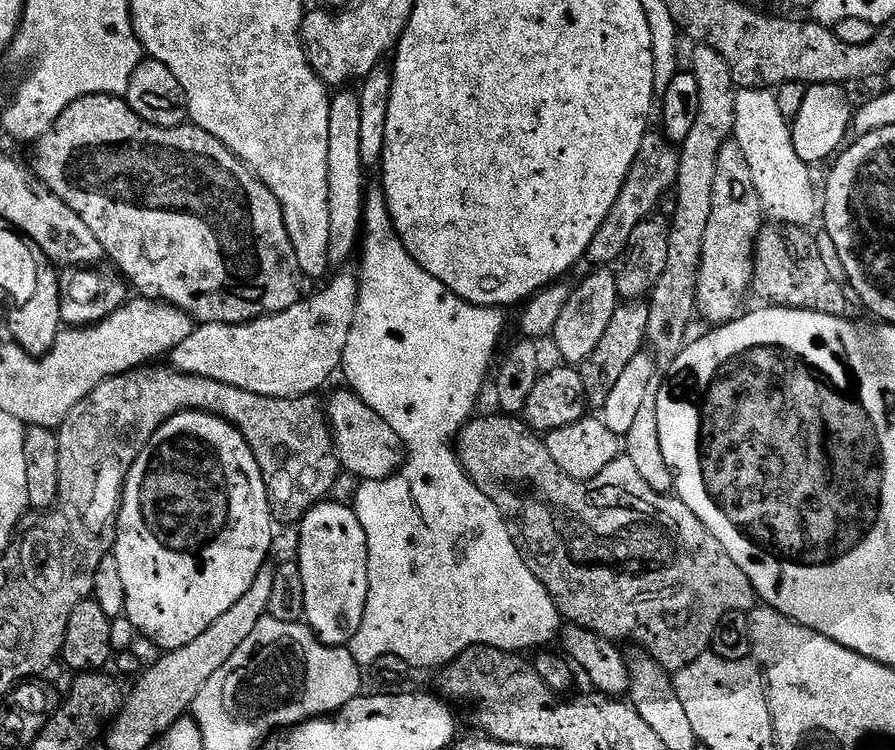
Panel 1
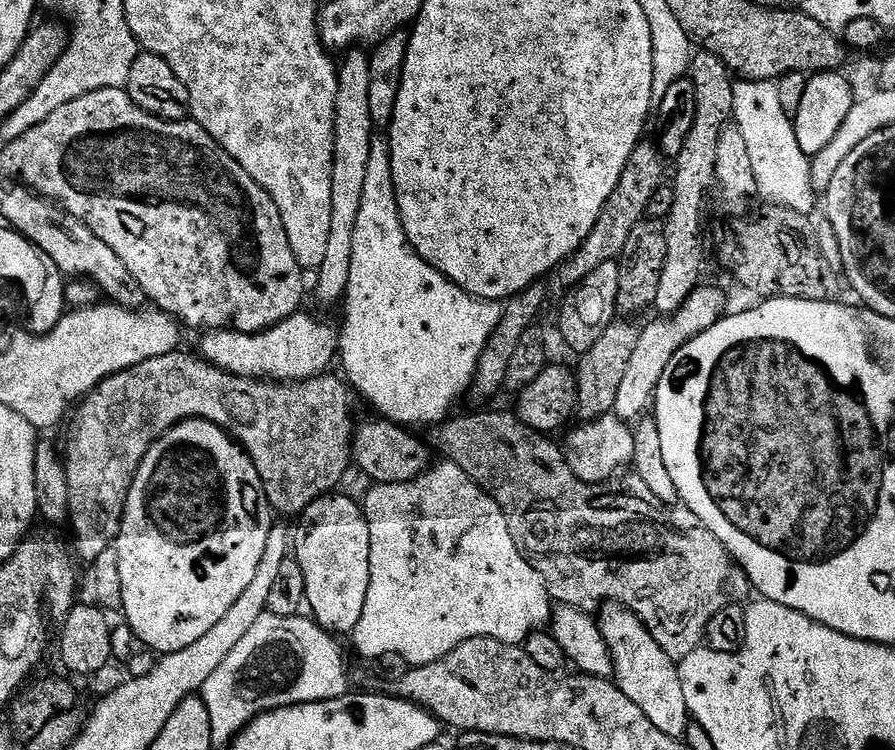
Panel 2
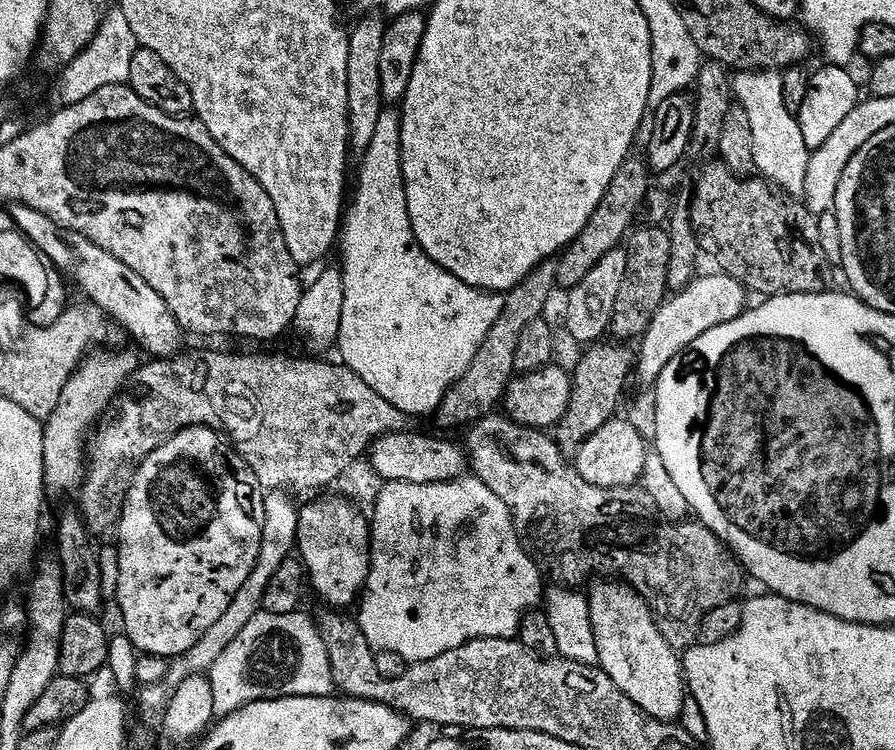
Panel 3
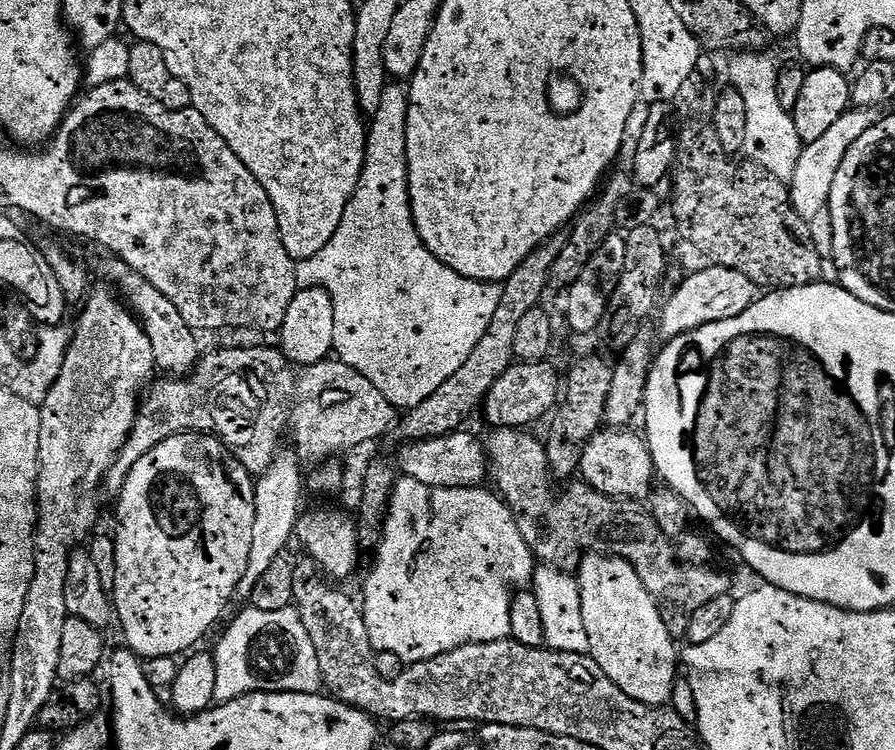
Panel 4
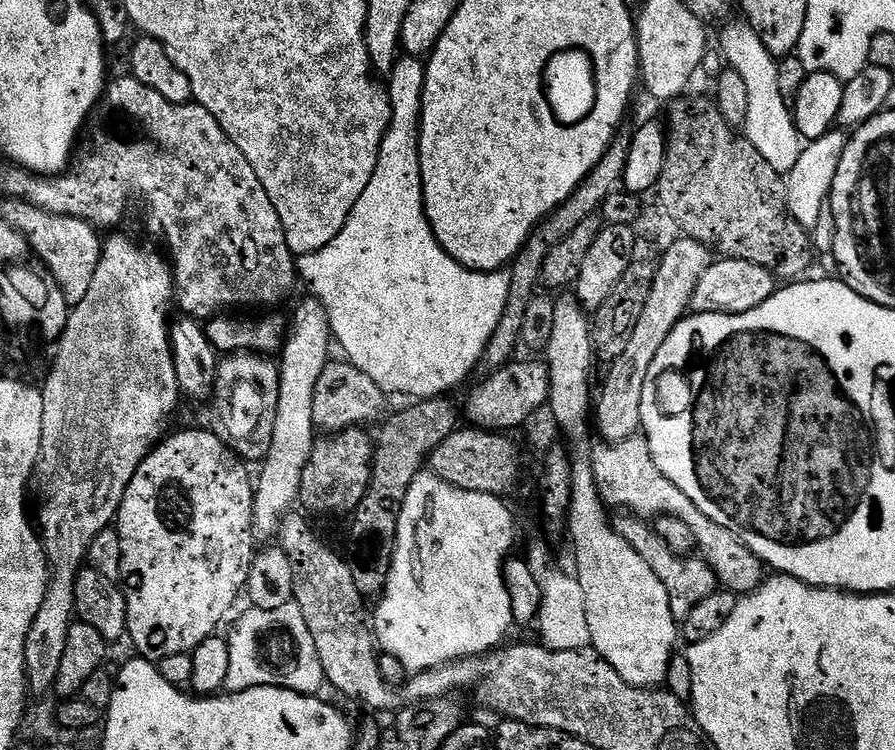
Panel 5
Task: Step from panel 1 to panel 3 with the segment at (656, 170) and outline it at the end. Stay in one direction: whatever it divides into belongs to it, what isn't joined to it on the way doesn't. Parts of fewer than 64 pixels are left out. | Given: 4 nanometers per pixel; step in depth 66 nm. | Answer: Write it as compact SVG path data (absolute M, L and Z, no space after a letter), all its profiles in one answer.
M636 154L629 155L627 160L622 162L618 174L614 174L614 182L610 182L610 190L602 198L598 210L590 214L590 222L582 234L572 244L567 245L556 260L556 287L560 290L571 290L610 254L610 250L621 247L626 237L631 233L636 224L638 206L642 206L642 198L646 198L650 187L650 169L647 159L636 157Z

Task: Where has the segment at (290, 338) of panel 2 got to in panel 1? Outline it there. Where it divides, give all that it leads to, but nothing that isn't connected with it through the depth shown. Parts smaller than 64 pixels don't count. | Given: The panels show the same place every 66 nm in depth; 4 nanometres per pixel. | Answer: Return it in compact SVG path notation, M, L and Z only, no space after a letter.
M340 270L327 281L328 288L316 292L312 297L301 299L285 312L273 316L263 316L249 324L201 324L193 327L190 338L182 342L170 354L171 367L177 372L191 376L214 378L214 382L226 382L226 386L238 386L238 390L250 390L250 394L262 394L266 398L295 400L298 396L311 396L319 393L319 388L341 371L346 350L346 338L354 326L360 281L348 270Z

